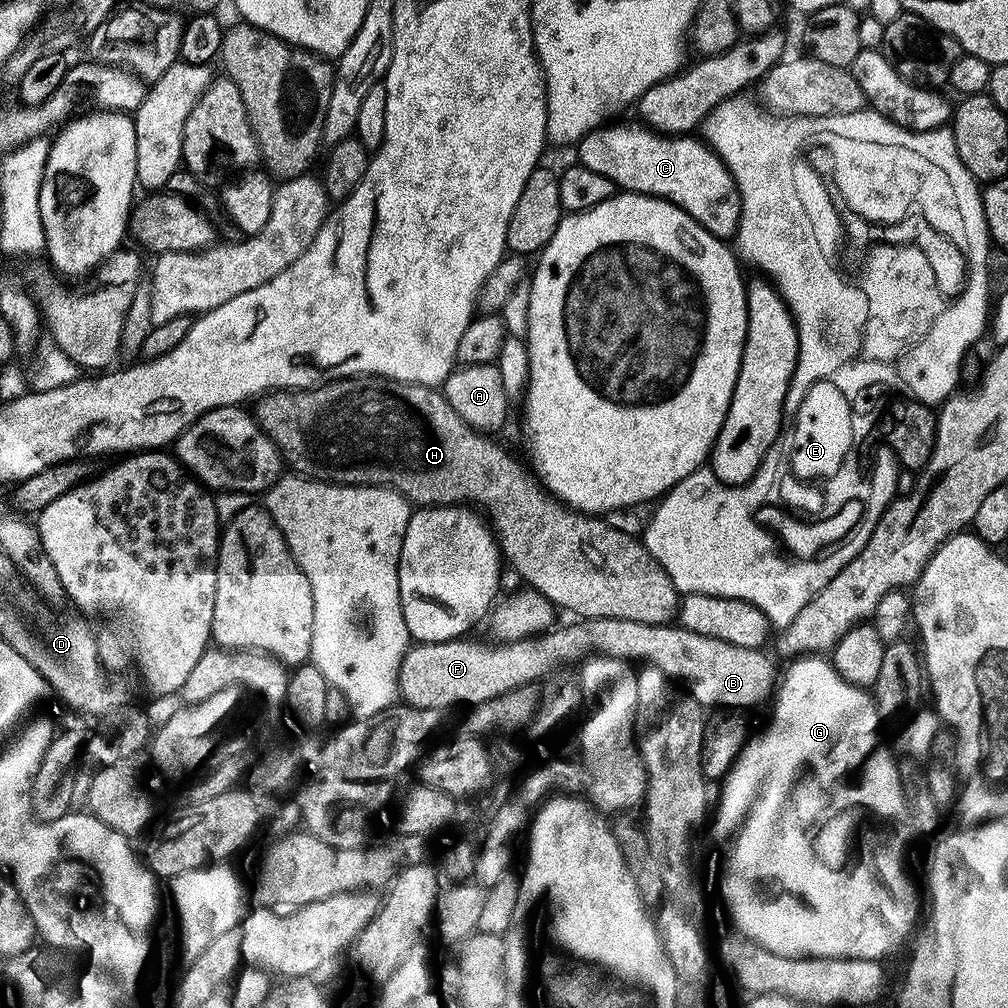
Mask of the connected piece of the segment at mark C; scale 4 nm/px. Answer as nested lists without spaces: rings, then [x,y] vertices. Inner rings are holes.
[[[605,123],[578,141],[574,148],[578,163],[586,166],[586,170],[594,170],[597,174],[610,178],[617,189],[638,192],[642,196],[656,196],[659,200],[669,200],[671,204],[677,204],[683,212],[694,218],[694,222],[698,222],[719,240],[727,241],[735,237],[736,227],[740,224],[740,191],[730,170],[720,161],[720,156],[713,148],[709,148],[703,139],[691,135],[665,136],[664,133],[653,132],[646,126],[616,123]]]

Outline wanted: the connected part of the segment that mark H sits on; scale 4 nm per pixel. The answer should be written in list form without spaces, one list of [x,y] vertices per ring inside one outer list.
[[[365,374],[363,376],[341,376],[339,378],[333,378],[331,380],[325,380],[323,384],[317,384],[314,388],[289,388],[287,390],[273,390],[267,394],[261,395],[259,399],[255,401],[256,404],[256,412],[254,411],[254,419],[257,424],[259,424],[260,428],[265,432],[265,434],[270,438],[270,442],[274,442],[274,446],[278,449],[281,454],[283,463],[285,465],[288,464],[293,473],[299,474],[305,478],[311,478],[314,480],[323,480],[330,484],[355,484],[357,486],[375,486],[377,488],[392,488],[396,492],[402,493],[402,495],[413,505],[416,506],[454,506],[459,502],[472,502],[468,500],[474,500],[478,504],[482,504],[484,506],[483,511],[486,513],[487,519],[490,521],[491,527],[494,529],[494,535],[500,545],[500,551],[502,553],[503,559],[506,561],[507,567],[508,564],[513,568],[514,571],[517,572],[518,575],[524,579],[523,583],[527,585],[529,588],[535,589],[536,592],[540,592],[545,596],[545,598],[557,608],[565,608],[568,612],[577,612],[575,614],[580,618],[590,618],[590,619],[602,619],[602,618],[618,618],[619,620],[624,621],[634,621],[634,622],[642,622],[643,625],[669,625],[678,615],[679,615],[679,601],[680,601],[680,593],[677,588],[674,586],[672,582],[670,582],[670,576],[666,574],[664,569],[662,569],[661,564],[654,558],[652,554],[648,550],[646,550],[643,541],[636,537],[634,538],[630,533],[620,529],[615,528],[612,524],[607,524],[607,519],[601,518],[596,514],[585,514],[577,509],[568,507],[567,504],[556,499],[555,496],[552,495],[551,492],[545,490],[539,479],[535,475],[530,474],[529,469],[519,464],[518,461],[515,460],[514,457],[511,456],[510,453],[507,452],[506,449],[503,448],[500,444],[495,444],[493,437],[491,435],[485,434],[483,432],[477,432],[476,429],[471,428],[466,422],[462,422],[462,418],[458,418],[458,414],[454,414],[454,406],[450,406],[450,402],[446,402],[446,398],[444,397],[443,391],[437,390],[435,387],[426,385],[426,384],[411,384],[410,382],[406,382],[405,380],[395,380],[394,378],[390,378],[389,376],[373,376],[371,374]]]

